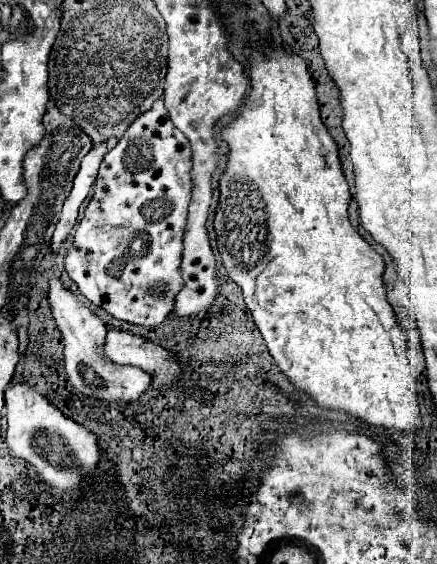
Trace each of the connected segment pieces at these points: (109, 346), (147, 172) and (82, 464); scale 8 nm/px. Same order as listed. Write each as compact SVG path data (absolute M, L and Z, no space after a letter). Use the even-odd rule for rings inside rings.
M107 328L105 354L117 364L131 364L141 368L143 372L151 372L153 388L159 390L171 386L181 376L179 364L175 360L169 360L171 356L165 354L165 348L125 330Z
M155 100L153 108L149 112L143 112L129 128L127 132L119 138L117 146L111 148L99 168L97 180L93 184L93 198L85 208L85 214L75 230L73 236L73 244L69 246L67 254L65 254L65 270L69 274L69 278L77 284L79 292L95 306L103 308L107 314L111 314L117 320L129 322L129 324L137 324L137 326L159 326L171 312L173 312L173 298L177 296L177 292L181 292L183 288L183 280L179 274L179 266L181 266L181 256L183 256L183 236L185 236L185 224L187 224L187 206L191 200L191 192L193 192L193 178L191 178L191 148L189 148L189 140L185 140L185 136L173 126L169 112L163 104L163 100Z
M13 384L5 390L7 408L7 444L17 458L27 460L37 468L43 482L59 490L75 490L87 472L95 470L101 458L97 438L85 426L63 416L49 404L33 386Z

